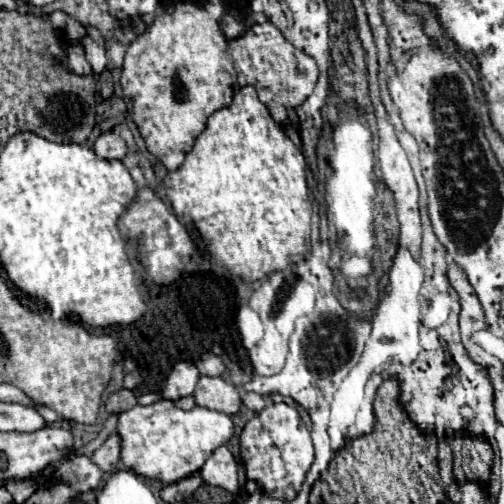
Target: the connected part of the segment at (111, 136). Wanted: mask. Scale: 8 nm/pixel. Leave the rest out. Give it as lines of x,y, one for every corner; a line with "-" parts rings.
106,132
102,134
96,144
94,144
94,152
98,158
104,158
104,160
122,160
126,156
126,142
116,136
114,132

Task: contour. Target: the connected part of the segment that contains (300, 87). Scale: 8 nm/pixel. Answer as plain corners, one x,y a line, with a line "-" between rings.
272,22
254,24
250,30
246,30
246,34
230,40
230,56
236,68
238,88
248,84
254,86
258,98
268,106
276,122
288,120
292,110
312,94
318,80
316,62
294,48

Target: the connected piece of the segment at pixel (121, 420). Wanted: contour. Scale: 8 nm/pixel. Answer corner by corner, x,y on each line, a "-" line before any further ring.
158,400
150,406
138,404
138,406
122,412
118,416
118,428
116,430
122,436
122,462
124,462
124,466
128,470
140,474
140,476
160,480
166,486
166,484
174,484
174,482
184,480
190,474
198,472
202,468
204,460
220,444
228,444
228,440
232,438
232,432
234,432
234,424
224,412
208,410
208,408
202,408
202,406
194,406
192,410
182,410
170,400

